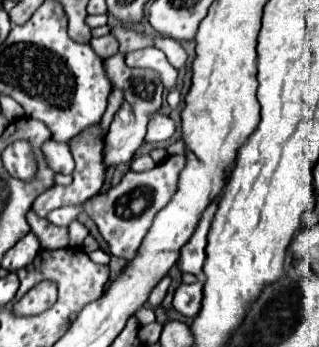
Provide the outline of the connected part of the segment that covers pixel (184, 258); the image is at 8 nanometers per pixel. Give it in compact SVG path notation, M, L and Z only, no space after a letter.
M220 196L214 198L214 202L202 212L202 218L194 230L194 234L190 236L190 240L186 242L186 246L182 246L182 252L176 260L176 268L182 272L182 274L200 274L202 272L202 264L204 264L204 248L206 248L206 236L208 236L208 230L210 230L210 224L212 224L212 218L218 210L218 202L220 202Z

